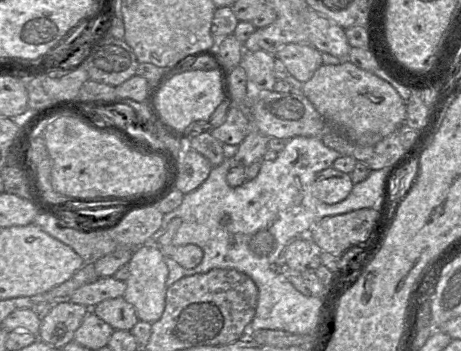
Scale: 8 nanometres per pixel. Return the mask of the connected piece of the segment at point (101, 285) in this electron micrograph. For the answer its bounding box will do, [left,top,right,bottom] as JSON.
[69,277,126,308]

